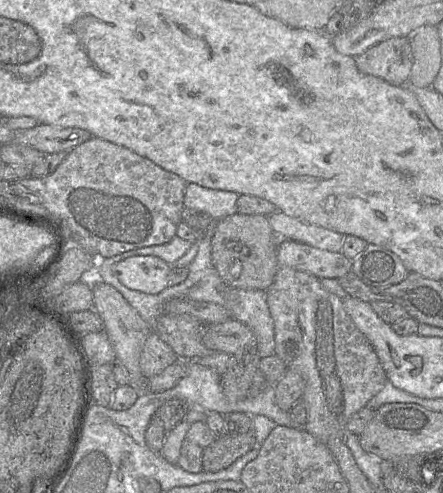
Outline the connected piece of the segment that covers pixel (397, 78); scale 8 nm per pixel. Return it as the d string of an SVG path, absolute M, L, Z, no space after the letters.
M410 37L389 38L354 58L361 73L395 86L406 85L413 65Z

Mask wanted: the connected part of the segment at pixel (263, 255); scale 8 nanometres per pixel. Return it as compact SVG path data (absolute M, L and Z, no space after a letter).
M237 212L218 220L211 240L212 261L220 277L230 286L239 289L267 290L277 272L277 247L278 237L269 224L268 216Z

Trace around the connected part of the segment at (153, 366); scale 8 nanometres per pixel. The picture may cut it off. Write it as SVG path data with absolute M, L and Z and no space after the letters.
M151 332L141 351L140 368L145 377L153 377L174 364L178 358L167 343Z

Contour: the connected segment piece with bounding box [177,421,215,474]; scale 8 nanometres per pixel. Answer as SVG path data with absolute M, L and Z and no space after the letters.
M197 421L191 424L185 435L177 466L189 473L202 471L202 453L215 437L205 422Z

